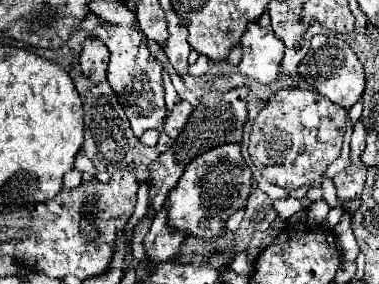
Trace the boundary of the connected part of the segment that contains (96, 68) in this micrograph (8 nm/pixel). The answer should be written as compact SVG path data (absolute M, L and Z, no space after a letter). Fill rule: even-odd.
M88 38L88 40L84 42L82 56L80 56L82 72L88 74L94 82L102 82L102 80L106 80L108 58L110 58L110 54L108 54L104 42L98 40L98 38Z

